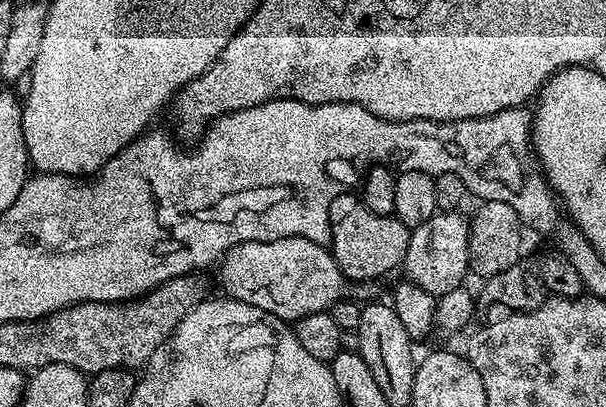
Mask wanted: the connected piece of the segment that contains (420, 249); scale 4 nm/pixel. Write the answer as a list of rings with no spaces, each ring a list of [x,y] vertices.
[[[440,210],[429,222],[413,229],[411,245],[407,251],[405,269],[406,279],[412,284],[421,286],[430,296],[436,298],[448,294],[451,290],[464,287],[466,276],[469,276],[469,230],[468,217],[462,216],[459,210]]]

